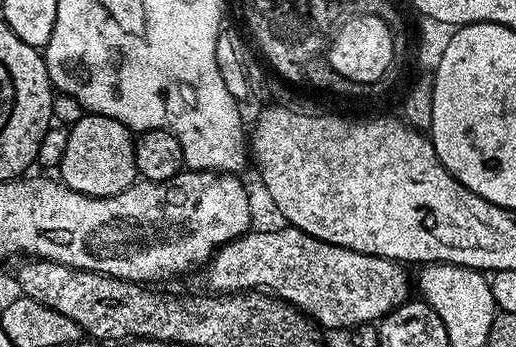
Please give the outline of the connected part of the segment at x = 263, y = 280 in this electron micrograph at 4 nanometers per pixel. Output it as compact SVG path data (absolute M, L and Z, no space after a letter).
M282 227L276 232L248 230L236 240L231 240L228 244L215 249L205 268L207 284L211 287L208 289L215 294L240 290L266 290L270 295L278 296L286 304L292 304L324 329L344 328L344 330L353 329L358 324L382 320L393 309L406 304L412 295L413 280L412 277L411 280L407 277L408 269L402 263L387 260L384 256L361 254L357 250L349 250L318 240L305 234L300 228Z

